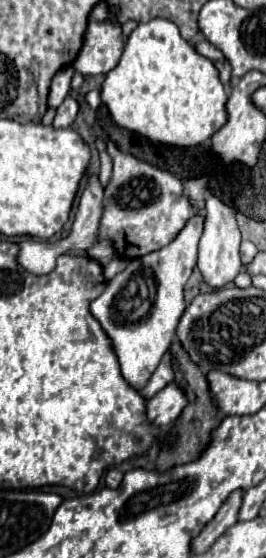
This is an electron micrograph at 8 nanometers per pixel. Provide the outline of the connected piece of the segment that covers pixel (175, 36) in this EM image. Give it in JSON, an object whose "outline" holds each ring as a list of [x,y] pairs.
{"outline":[[[164,18],[138,24],[126,40],[124,54],[100,90],[116,126],[136,132],[152,144],[198,146],[226,122],[226,92],[214,64],[188,44],[176,24]]]}

